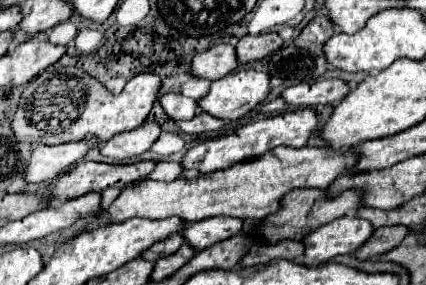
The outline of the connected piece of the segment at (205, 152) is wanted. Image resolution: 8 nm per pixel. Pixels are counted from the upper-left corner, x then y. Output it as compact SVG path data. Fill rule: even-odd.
M297 108L297 110L283 112L283 114L273 116L273 118L265 118L265 120L245 124L245 126L237 128L233 134L219 136L219 138L213 138L213 140L205 140L205 142L193 146L185 154L181 164L183 164L183 168L197 168L201 172L225 170L225 168L231 168L233 164L259 158L265 152L271 152L275 146L281 146L281 144L301 148L309 142L309 138L313 136L315 130L317 130L317 112L313 108Z

